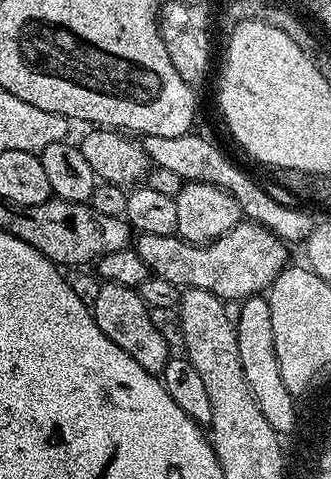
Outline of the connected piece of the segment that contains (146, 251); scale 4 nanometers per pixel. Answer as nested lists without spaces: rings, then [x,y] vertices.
[[[249,220],[237,222],[231,230],[224,232],[224,236],[205,244],[185,242],[183,238],[174,234],[168,236],[138,234],[136,249],[140,260],[144,260],[144,264],[153,277],[163,278],[168,280],[168,284],[187,290],[204,288],[204,292],[212,292],[216,297],[223,300],[253,298],[269,291],[270,286],[280,276],[280,272],[286,269],[288,265],[288,259],[286,259],[287,243],[277,238],[271,230],[264,228],[259,222]]]

